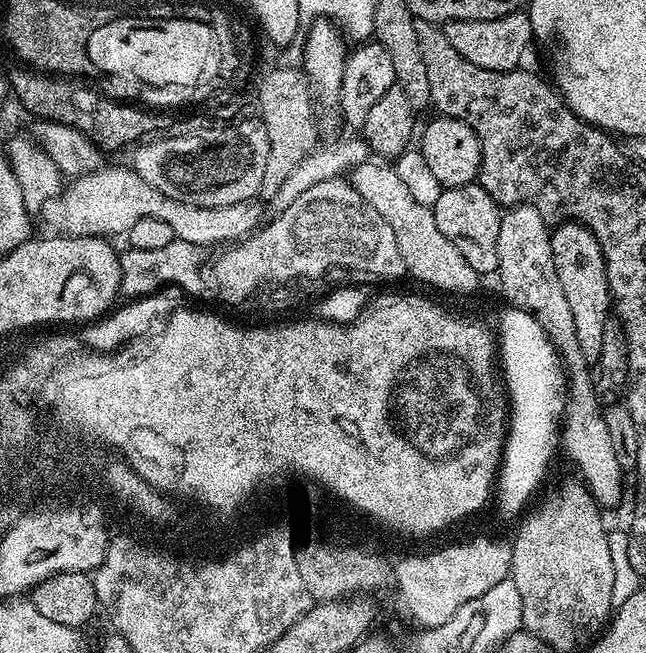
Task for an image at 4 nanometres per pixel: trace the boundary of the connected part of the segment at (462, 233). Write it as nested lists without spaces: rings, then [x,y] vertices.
[[[478,182],[466,186],[445,188],[444,193],[433,206],[434,222],[438,222],[438,230],[446,234],[446,238],[474,266],[474,270],[481,274],[496,272],[498,266],[498,230],[500,229],[501,205],[486,194],[486,190]]]

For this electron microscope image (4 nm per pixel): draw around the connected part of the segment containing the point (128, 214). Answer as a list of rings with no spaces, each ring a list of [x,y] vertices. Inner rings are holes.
[[[105,166],[97,172],[75,177],[72,184],[63,189],[59,196],[47,200],[42,217],[53,224],[57,233],[65,236],[112,236],[123,237],[142,218],[159,218],[174,230],[176,239],[190,242],[206,250],[210,244],[228,246],[239,242],[261,227],[259,199],[234,202],[231,206],[190,206],[190,202],[178,202],[178,198],[166,198],[150,182],[138,178],[131,167],[111,168]]]

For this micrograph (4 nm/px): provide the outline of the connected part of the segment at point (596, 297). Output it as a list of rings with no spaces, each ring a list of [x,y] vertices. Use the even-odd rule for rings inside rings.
[[[560,222],[551,229],[550,250],[554,254],[554,270],[558,272],[558,282],[574,314],[574,327],[578,333],[578,343],[582,345],[582,354],[586,354],[589,362],[599,361],[612,308],[612,296],[608,292],[608,275],[600,244],[584,224]]]

